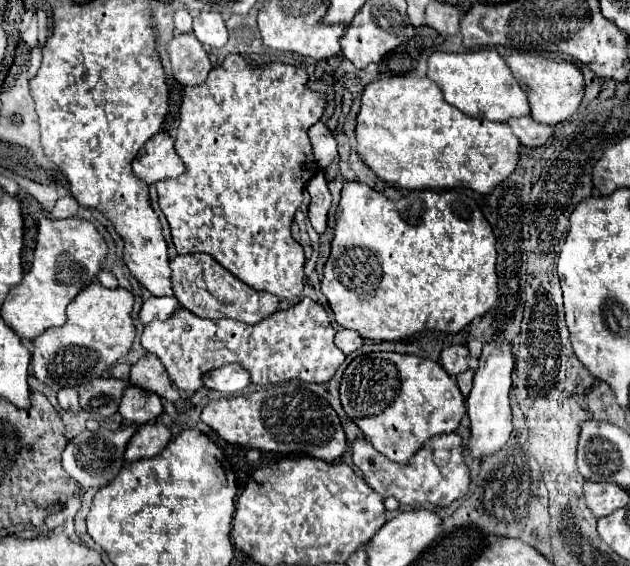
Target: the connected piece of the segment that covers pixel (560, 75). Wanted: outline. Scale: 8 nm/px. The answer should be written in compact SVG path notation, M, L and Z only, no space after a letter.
M510 55L506 57L506 63L512 71L512 75L518 79L520 87L528 95L530 103L530 115L536 119L536 123L546 125L558 125L566 121L580 105L584 95L584 79L578 65L570 59L546 59L546 57L532 57L532 55Z

